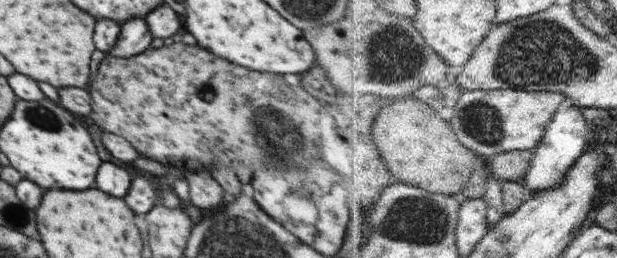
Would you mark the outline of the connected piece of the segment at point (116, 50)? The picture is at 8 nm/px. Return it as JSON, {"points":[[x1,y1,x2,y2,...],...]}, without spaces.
{"points":[[132,18,120,26,117,44,110,50,111,56,131,58,150,48,154,36,144,18]]}

